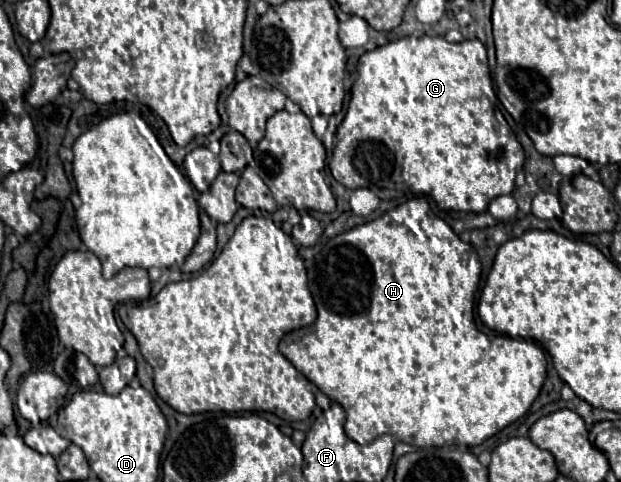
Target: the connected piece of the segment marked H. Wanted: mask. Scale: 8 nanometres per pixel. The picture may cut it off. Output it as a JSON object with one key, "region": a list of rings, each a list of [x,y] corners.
{"region":[[[413,197],[401,203],[397,209],[385,213],[383,217],[369,221],[365,225],[353,227],[323,245],[323,249],[315,255],[315,265],[309,271],[309,289],[317,305],[317,321],[313,329],[295,329],[287,333],[281,343],[279,351],[301,371],[311,383],[315,383],[329,399],[337,401],[345,413],[345,433],[359,445],[371,443],[377,435],[393,435],[397,441],[415,445],[415,447],[443,447],[443,445],[481,445],[485,439],[507,427],[509,423],[517,421],[527,413],[531,403],[541,391],[541,385],[547,376],[547,361],[543,349],[535,342],[523,338],[512,338],[506,335],[489,336],[482,333],[475,325],[473,312],[475,306],[475,291],[479,287],[481,277],[481,263],[475,249],[469,243],[463,243],[453,229],[439,217],[431,213],[429,201],[425,197]]]}

